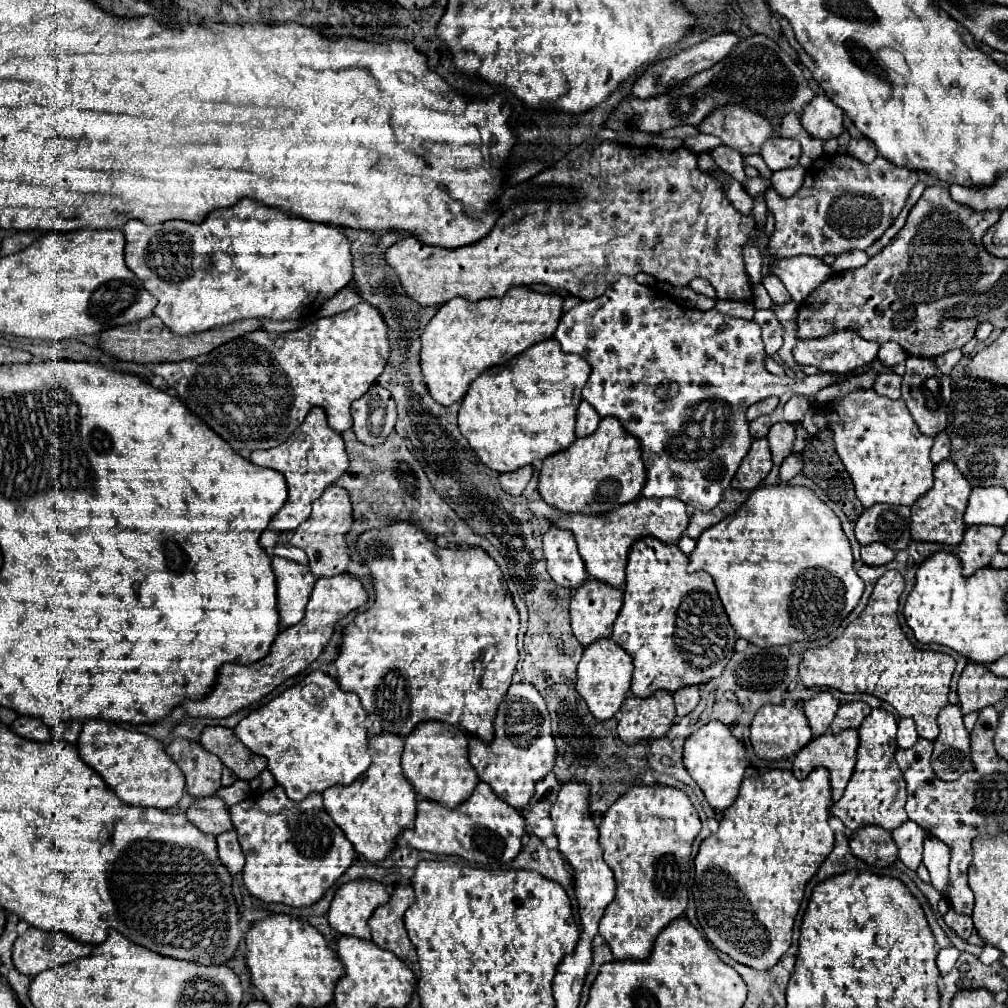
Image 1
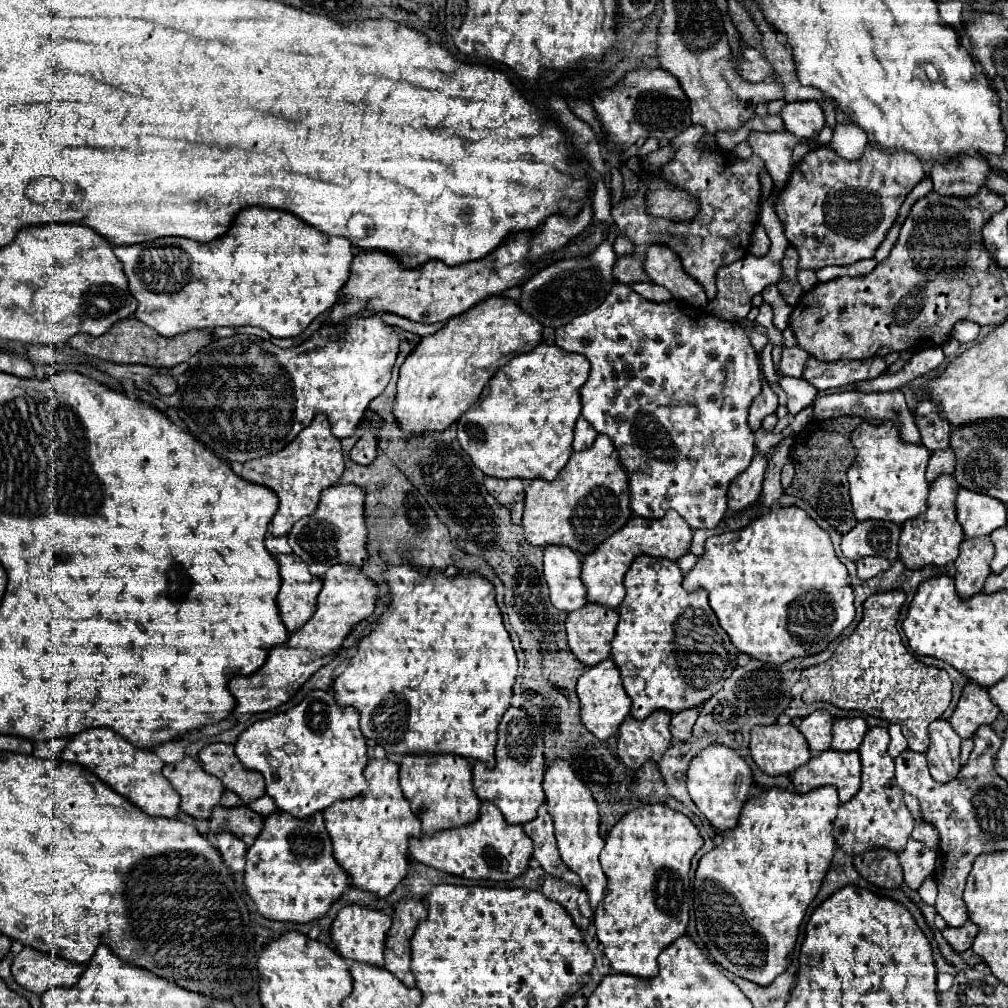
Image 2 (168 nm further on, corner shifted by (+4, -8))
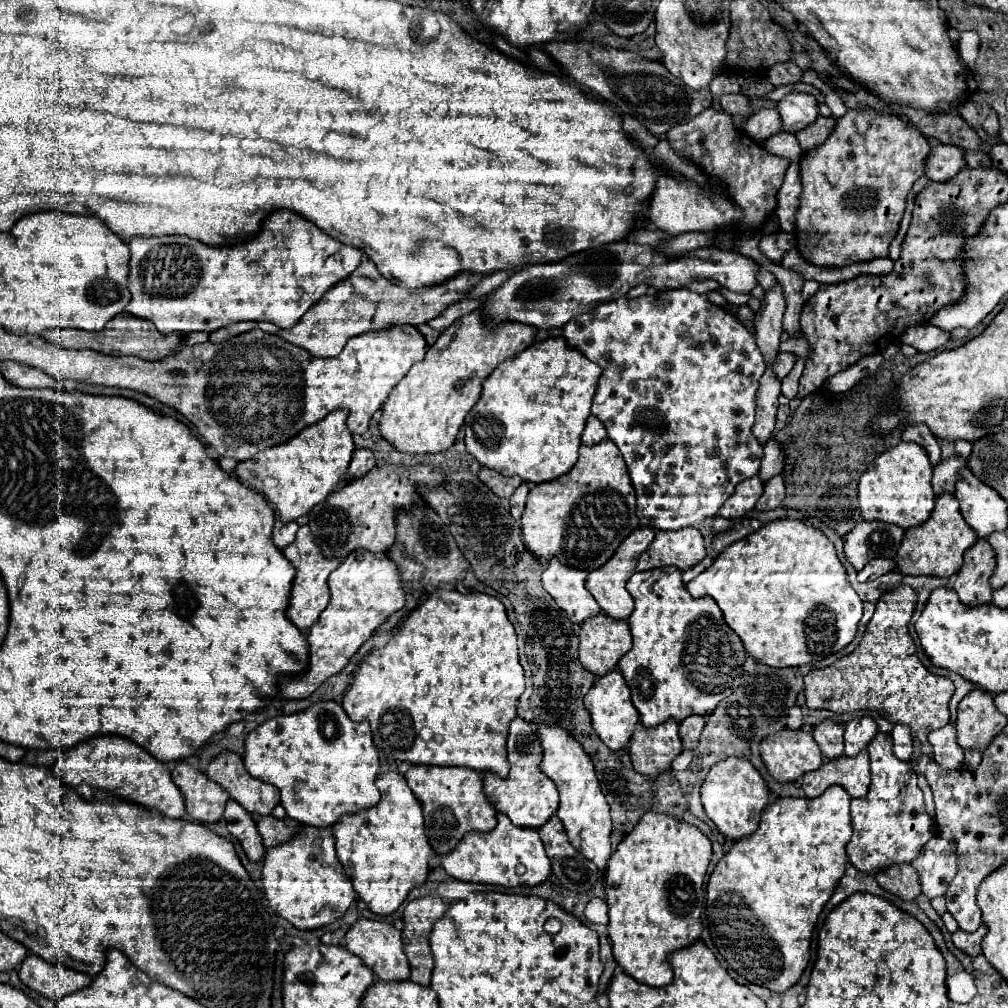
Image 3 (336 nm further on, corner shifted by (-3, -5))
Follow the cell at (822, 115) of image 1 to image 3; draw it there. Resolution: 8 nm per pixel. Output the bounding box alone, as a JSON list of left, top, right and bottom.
[777,94,819,134]

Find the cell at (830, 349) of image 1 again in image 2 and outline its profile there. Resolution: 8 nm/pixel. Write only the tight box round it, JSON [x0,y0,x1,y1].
[778,347,810,377]

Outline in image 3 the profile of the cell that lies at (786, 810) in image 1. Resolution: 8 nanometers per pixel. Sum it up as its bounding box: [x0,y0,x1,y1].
[707,786,851,992]

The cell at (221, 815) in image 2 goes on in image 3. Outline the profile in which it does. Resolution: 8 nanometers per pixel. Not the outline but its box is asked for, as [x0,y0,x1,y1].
[251,814,297,848]

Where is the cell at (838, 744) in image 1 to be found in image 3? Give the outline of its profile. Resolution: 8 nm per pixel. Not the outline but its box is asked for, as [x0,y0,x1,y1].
[801,752,869,798]

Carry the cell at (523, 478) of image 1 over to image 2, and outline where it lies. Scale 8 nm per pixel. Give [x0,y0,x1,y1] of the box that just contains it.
[484,477,524,505]

